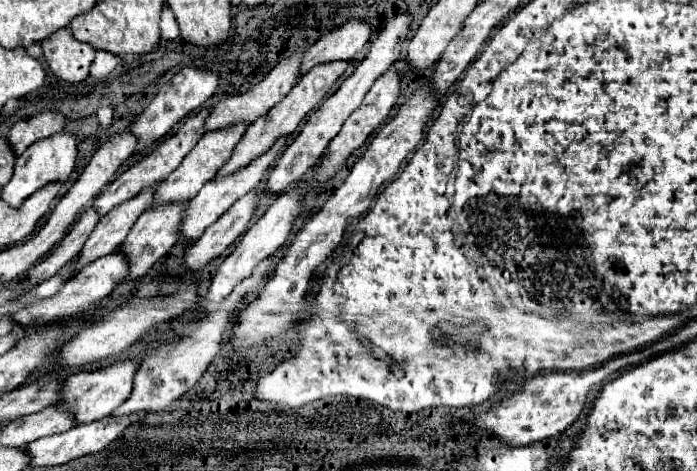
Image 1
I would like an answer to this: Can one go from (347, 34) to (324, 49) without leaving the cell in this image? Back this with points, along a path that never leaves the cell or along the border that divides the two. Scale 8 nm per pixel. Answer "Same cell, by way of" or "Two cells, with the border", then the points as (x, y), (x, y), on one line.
Same cell, by way of (339, 49)

